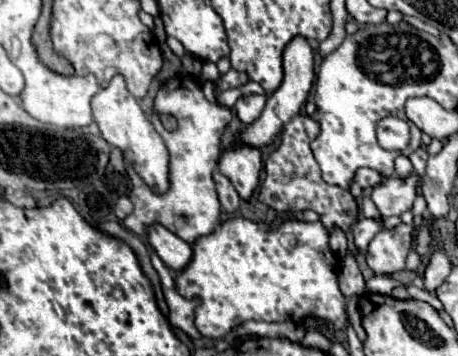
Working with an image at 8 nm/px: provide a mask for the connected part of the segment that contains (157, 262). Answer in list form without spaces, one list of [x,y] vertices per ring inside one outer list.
[[[151,252],[151,262],[153,262],[153,268],[157,270],[157,274],[161,278],[161,288],[163,288],[163,294],[165,294],[165,302],[169,306],[169,322],[175,328],[181,328],[187,336],[199,338],[199,332],[193,324],[195,304],[191,300],[183,298],[181,294],[177,294],[175,284],[173,284],[173,272],[161,262],[161,258],[155,252]]]

